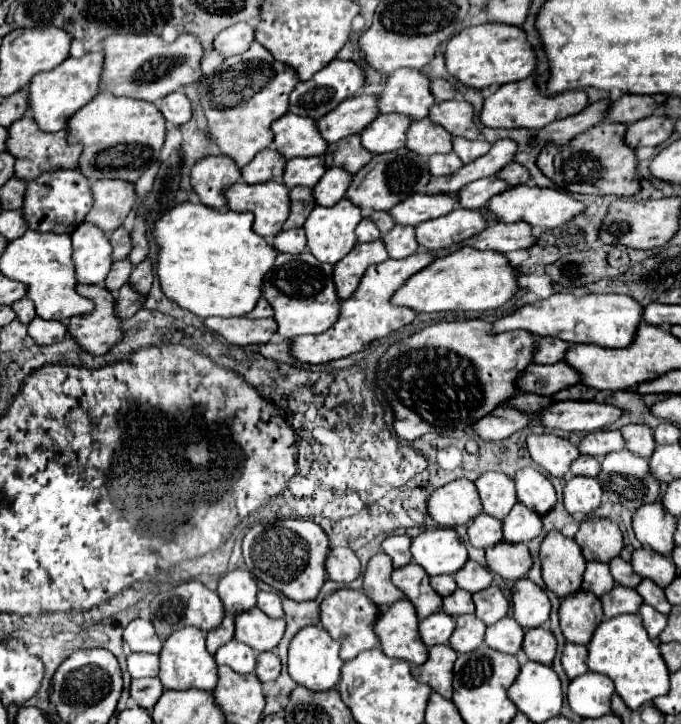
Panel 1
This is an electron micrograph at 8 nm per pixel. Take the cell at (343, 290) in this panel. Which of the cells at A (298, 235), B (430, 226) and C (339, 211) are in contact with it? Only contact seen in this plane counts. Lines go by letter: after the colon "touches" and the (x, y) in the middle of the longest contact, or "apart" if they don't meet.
A: apart
B: apart
C: touches (346, 254)

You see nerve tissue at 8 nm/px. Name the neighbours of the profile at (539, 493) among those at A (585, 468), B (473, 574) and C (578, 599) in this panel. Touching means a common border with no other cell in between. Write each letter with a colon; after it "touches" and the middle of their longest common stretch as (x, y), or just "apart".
A: apart
B: apart
C: apart

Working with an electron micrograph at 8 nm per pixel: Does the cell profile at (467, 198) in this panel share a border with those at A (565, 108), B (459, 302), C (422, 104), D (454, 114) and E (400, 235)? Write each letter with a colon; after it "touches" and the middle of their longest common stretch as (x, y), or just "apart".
A: apart
B: apart
C: apart
D: apart
E: apart

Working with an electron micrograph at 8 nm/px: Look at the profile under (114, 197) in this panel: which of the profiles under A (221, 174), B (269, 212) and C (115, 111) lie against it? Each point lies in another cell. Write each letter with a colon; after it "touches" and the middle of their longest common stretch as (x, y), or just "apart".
A: apart
B: apart
C: touches (113, 179)

